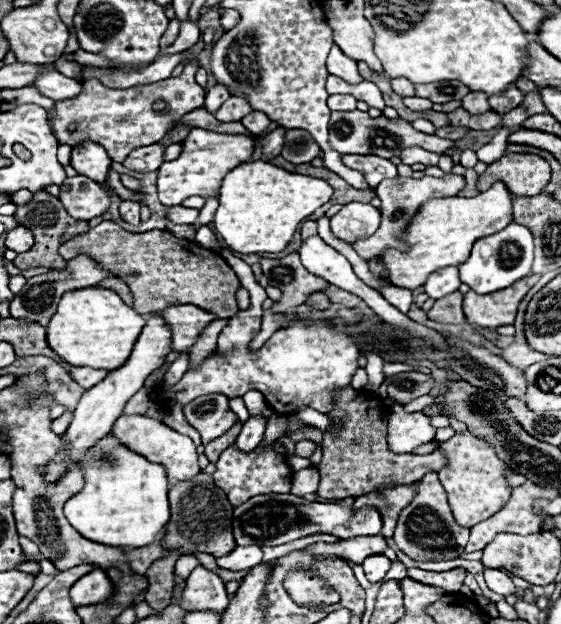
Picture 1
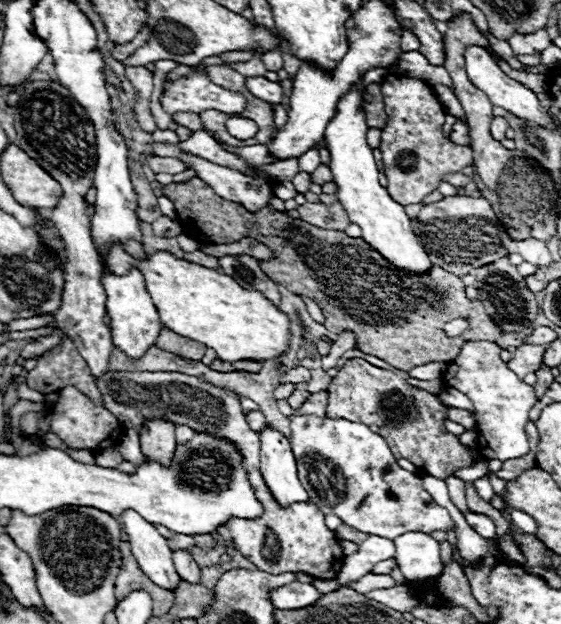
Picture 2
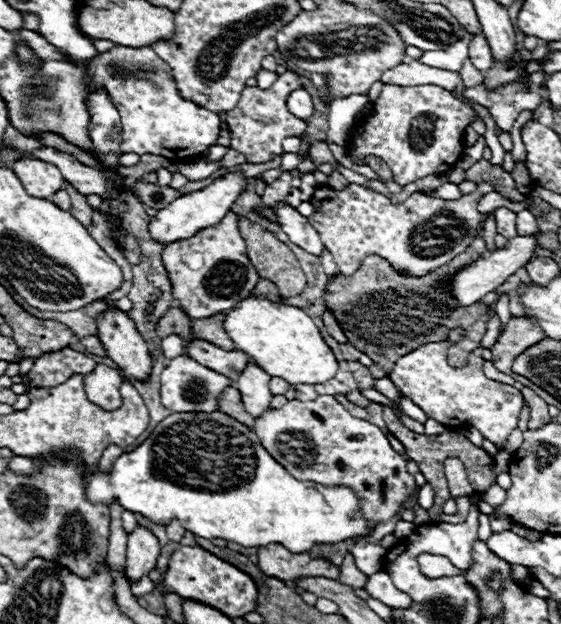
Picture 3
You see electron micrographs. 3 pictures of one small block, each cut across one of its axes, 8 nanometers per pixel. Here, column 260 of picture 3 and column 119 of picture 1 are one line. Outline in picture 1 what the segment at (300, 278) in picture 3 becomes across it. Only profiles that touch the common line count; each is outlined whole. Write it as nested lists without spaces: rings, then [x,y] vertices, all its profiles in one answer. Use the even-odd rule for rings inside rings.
[[[100,222],[86,234],[80,234],[60,246],[60,256],[64,260],[80,254],[92,256],[92,260],[104,264],[108,272],[122,278],[130,286],[134,310],[140,314],[160,312],[176,304],[194,304],[218,318],[230,318],[238,312],[236,290],[240,288],[240,282],[228,262],[218,252],[204,250],[196,242],[176,238],[166,230],[130,234],[114,222]]]

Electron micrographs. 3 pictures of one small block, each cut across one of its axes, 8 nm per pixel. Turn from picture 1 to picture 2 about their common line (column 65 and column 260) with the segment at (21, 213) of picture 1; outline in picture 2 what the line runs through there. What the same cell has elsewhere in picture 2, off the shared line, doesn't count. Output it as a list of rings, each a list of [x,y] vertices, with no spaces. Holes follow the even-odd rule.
[[[190,178],[186,182],[178,184],[166,184],[162,188],[162,194],[174,204],[174,210],[178,214],[178,220],[182,224],[182,230],[186,236],[198,240],[198,242],[214,242],[214,244],[228,244],[230,240],[240,240],[242,236],[254,236],[256,240],[262,240],[268,248],[274,248],[272,260],[260,260],[262,270],[266,276],[270,276],[274,282],[282,284],[294,294],[302,294],[306,298],[312,298],[322,314],[324,314],[324,326],[340,334],[342,330],[354,330],[360,344],[358,350],[372,354],[376,358],[386,360],[398,370],[408,372],[414,366],[428,364],[434,360],[450,362],[458,352],[462,350],[462,344],[470,340],[498,340],[502,336],[500,328],[486,316],[480,300],[474,302],[466,298],[464,284],[450,272],[434,266],[432,274],[424,280],[416,280],[412,276],[406,276],[398,272],[392,264],[388,264],[370,244],[366,244],[362,238],[350,238],[344,232],[338,230],[322,230],[318,226],[312,226],[308,222],[302,222],[298,218],[290,218],[288,212],[278,212],[272,206],[266,206],[258,212],[248,212],[242,204],[230,202],[220,198],[208,184],[204,184],[200,178]],[[466,316],[470,320],[470,330],[464,332],[458,338],[448,338],[444,334],[444,324],[450,320]]]

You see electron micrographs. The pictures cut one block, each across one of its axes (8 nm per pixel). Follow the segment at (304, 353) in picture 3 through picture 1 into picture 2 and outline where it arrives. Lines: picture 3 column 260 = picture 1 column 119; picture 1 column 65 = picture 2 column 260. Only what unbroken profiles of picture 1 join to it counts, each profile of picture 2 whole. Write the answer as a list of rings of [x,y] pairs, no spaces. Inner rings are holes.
[[[114,244],[106,250],[104,266],[108,272],[118,276],[138,268],[162,324],[172,332],[178,332],[178,336],[186,336],[214,348],[218,358],[224,362],[274,360],[288,346],[290,326],[286,314],[274,308],[260,292],[244,290],[236,280],[220,274],[218,270],[176,258],[164,250],[148,254],[144,260],[136,260],[122,244]]]

